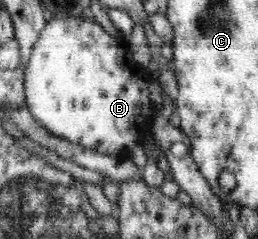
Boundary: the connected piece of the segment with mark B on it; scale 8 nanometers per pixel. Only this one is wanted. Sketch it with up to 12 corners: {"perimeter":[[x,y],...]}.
{"perimeter":[[53,16],[24,106],[122,158],[150,133],[151,78],[94,20]]}

